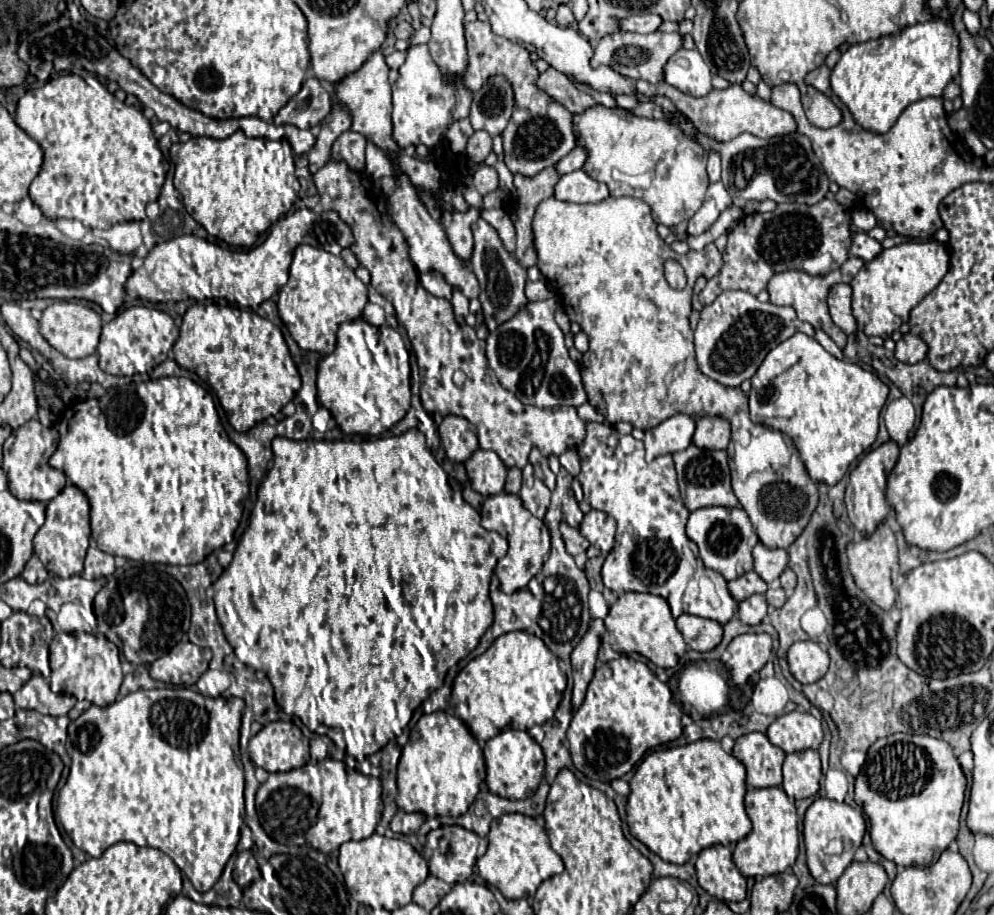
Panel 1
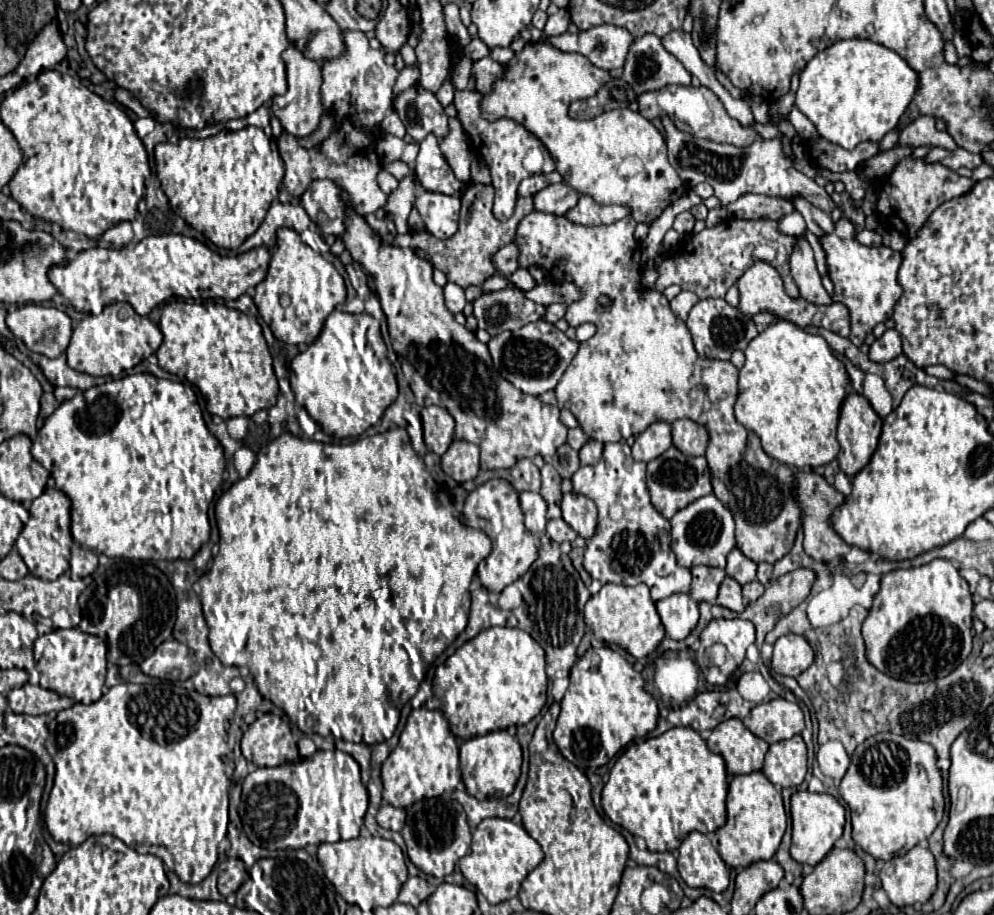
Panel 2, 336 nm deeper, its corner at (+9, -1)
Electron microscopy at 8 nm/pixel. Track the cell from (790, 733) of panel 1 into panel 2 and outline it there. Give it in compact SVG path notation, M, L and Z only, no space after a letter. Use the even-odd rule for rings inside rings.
M776 698L764 704L758 704L744 718L746 728L762 738L766 726L774 728L774 734L768 736L768 742L780 742L792 738L804 730L804 714L796 702L788 702L784 698Z

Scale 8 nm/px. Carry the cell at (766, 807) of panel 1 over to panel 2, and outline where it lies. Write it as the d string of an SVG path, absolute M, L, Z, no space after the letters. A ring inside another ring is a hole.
M762 772L734 776L728 788L726 808L728 808L728 822L716 830L718 852L722 860L730 868L746 868L758 860L772 860L782 842L788 822L782 796L772 786L772 782Z

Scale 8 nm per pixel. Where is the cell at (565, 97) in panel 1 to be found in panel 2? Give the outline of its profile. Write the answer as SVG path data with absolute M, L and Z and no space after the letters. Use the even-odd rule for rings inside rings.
M488 56L488 58L476 60L472 66L472 72L476 74L476 90L482 94L488 94L494 82L506 74L506 66Z

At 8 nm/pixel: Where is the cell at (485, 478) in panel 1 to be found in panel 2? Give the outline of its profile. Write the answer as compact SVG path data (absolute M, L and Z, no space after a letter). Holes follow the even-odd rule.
M454 440L446 454L442 456L444 474L452 476L458 484L474 480L480 472L480 450L476 444Z

